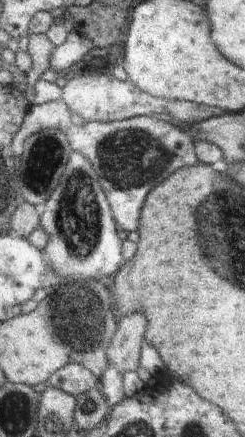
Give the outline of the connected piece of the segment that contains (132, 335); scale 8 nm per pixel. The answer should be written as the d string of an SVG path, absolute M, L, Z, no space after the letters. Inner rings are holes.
M141 314L121 317L120 328L109 344L108 359L122 375L125 372L135 372L139 368L145 334L147 324Z

